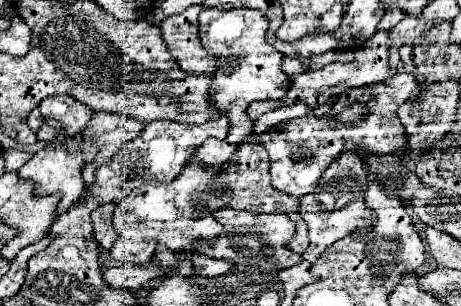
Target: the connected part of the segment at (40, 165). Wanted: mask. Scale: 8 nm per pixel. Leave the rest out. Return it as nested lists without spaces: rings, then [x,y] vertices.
[[[73,137],[69,139],[71,141],[71,151],[73,153],[61,153],[61,149],[43,149],[39,153],[35,153],[17,173],[23,181],[33,181],[35,189],[33,189],[33,195],[37,197],[45,197],[45,195],[61,195],[61,201],[55,209],[55,215],[59,217],[61,213],[65,213],[81,195],[83,195],[83,189],[85,189],[85,183],[81,179],[81,167],[91,161],[97,153],[93,141],[83,141],[81,137]]]

